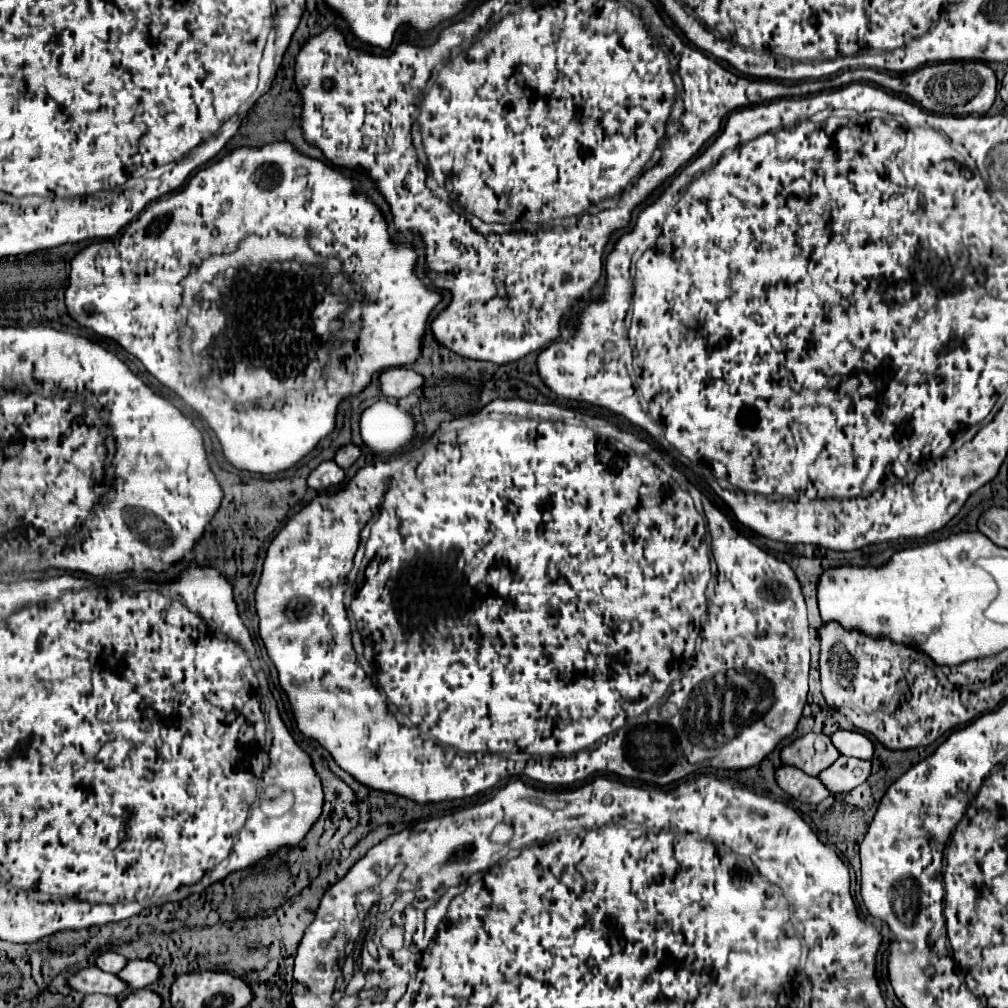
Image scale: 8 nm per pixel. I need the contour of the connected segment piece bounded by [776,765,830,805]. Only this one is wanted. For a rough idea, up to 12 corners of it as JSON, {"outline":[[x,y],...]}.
{"outline":[[778,767],[776,783],[802,803],[830,795],[820,779],[794,767]]}

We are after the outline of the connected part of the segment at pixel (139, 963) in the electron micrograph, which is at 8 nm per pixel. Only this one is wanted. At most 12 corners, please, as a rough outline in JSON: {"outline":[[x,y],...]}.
{"outline":[[130,959],[118,977],[130,989],[144,989],[160,977],[158,965]]}

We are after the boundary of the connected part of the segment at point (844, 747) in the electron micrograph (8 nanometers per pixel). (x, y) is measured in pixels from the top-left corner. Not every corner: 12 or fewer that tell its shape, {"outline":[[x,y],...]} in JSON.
{"outline":[[858,731],[830,739],[840,755],[872,759],[874,743]]}

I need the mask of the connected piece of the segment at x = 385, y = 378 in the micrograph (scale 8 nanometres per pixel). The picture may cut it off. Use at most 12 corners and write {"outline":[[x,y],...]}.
{"outline":[[404,367],[380,373],[386,397],[406,397],[422,385],[422,377]]}

